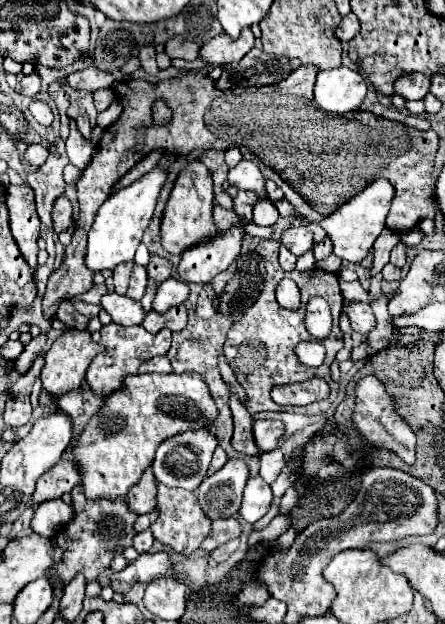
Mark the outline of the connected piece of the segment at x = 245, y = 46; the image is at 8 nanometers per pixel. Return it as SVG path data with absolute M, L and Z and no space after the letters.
M244 28L238 40L232 40L226 32L222 32L200 48L200 58L210 64L222 66L240 60L244 54L248 54L248 50L252 50L252 46L254 46L254 34L250 28Z

